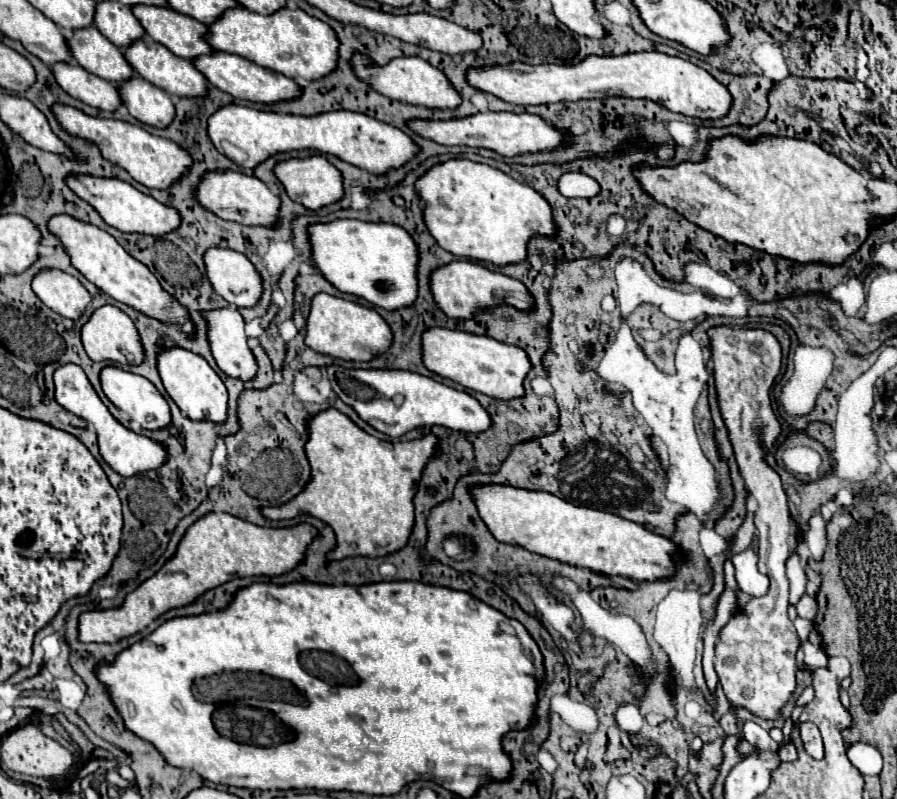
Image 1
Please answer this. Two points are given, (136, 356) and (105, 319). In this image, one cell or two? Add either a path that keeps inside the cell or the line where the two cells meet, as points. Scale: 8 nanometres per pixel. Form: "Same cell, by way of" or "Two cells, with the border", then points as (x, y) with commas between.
Same cell, by way of (136, 355)

